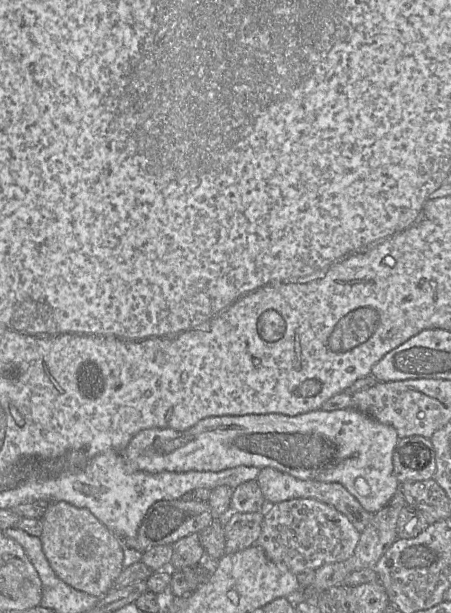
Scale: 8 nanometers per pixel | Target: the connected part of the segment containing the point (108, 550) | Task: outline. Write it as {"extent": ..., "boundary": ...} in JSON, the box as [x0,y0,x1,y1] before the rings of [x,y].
{"extent":[41,501,129,597],"boundary":[[[64,501],[51,502],[41,517],[42,550],[55,574],[66,584],[89,595],[102,597],[109,592],[127,565],[129,552],[122,540],[101,523],[89,510]]]}

